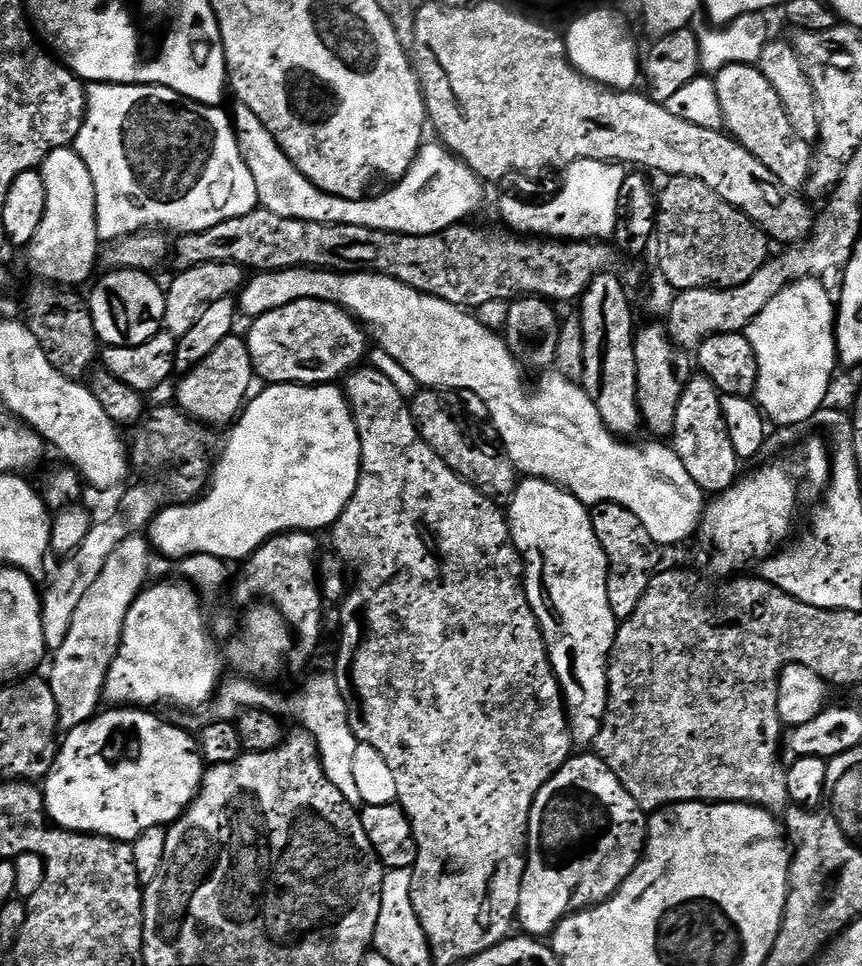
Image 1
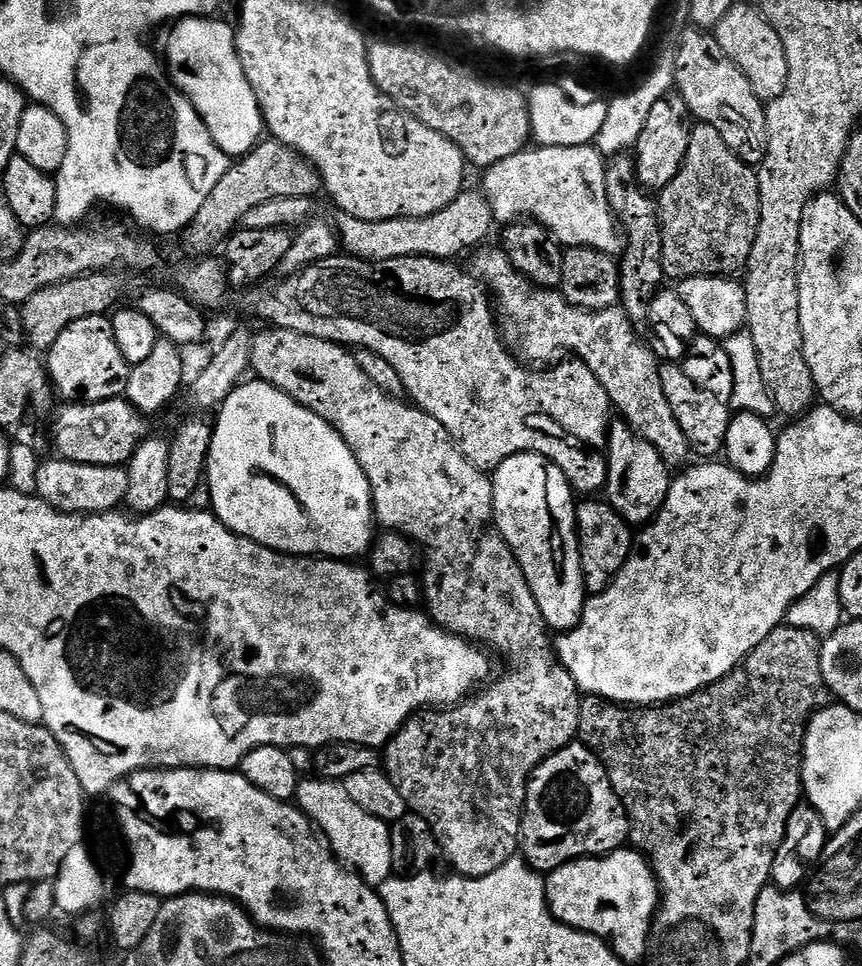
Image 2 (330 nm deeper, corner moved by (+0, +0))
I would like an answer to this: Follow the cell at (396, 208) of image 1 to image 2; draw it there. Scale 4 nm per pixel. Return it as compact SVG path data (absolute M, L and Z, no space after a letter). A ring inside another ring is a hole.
M593 145L528 146L502 162L492 164L483 173L484 197L490 202L492 219L497 225L515 224L523 218L540 224L565 249L593 248L607 256L619 257L624 251L624 237L606 202L605 157Z

